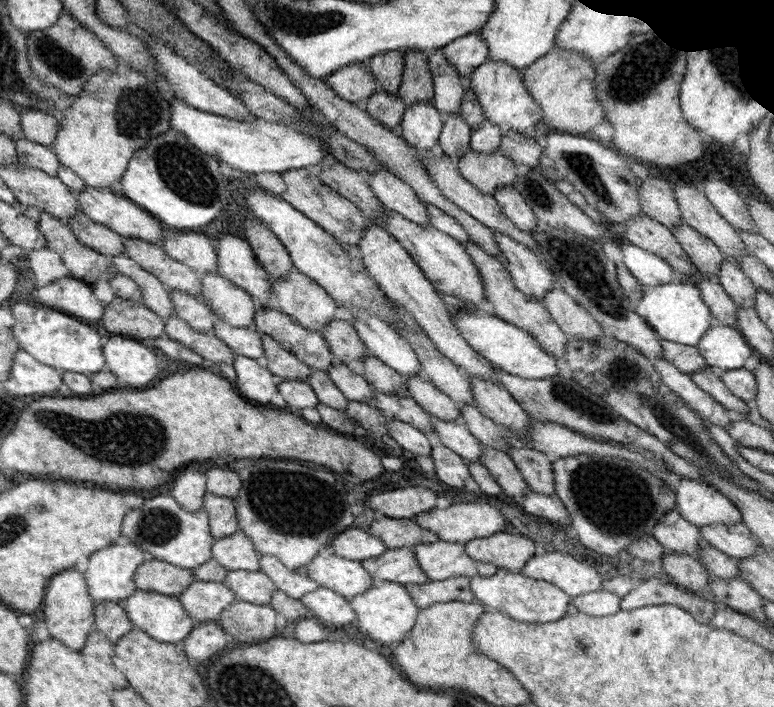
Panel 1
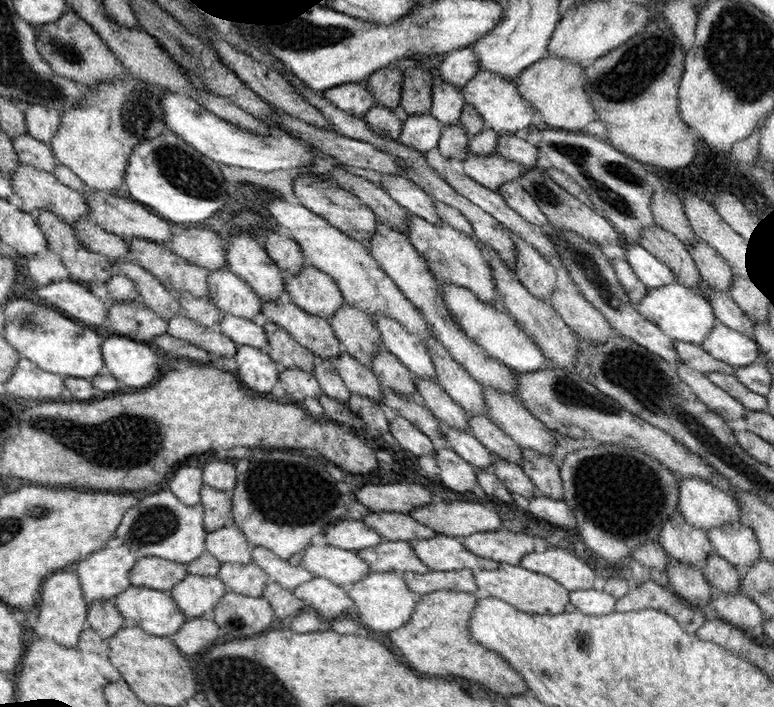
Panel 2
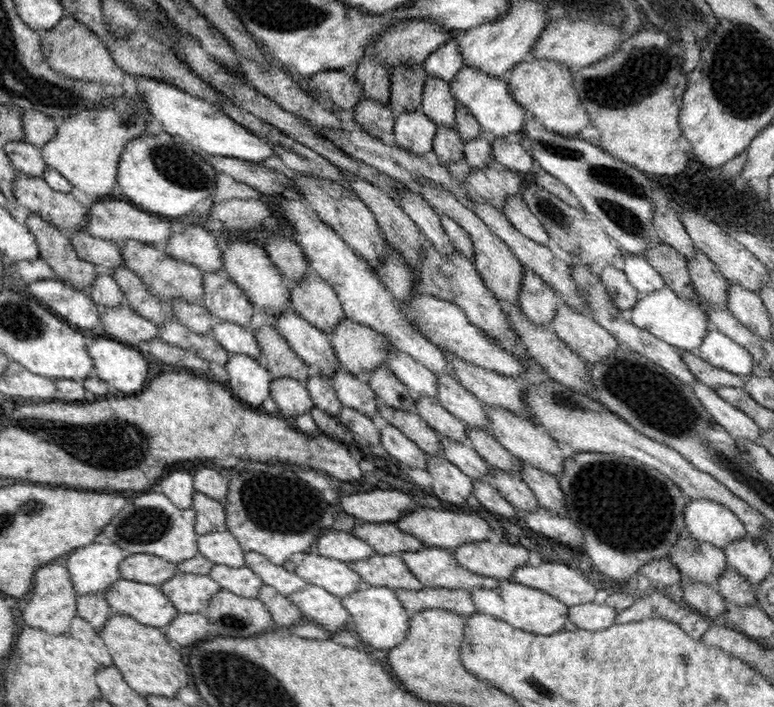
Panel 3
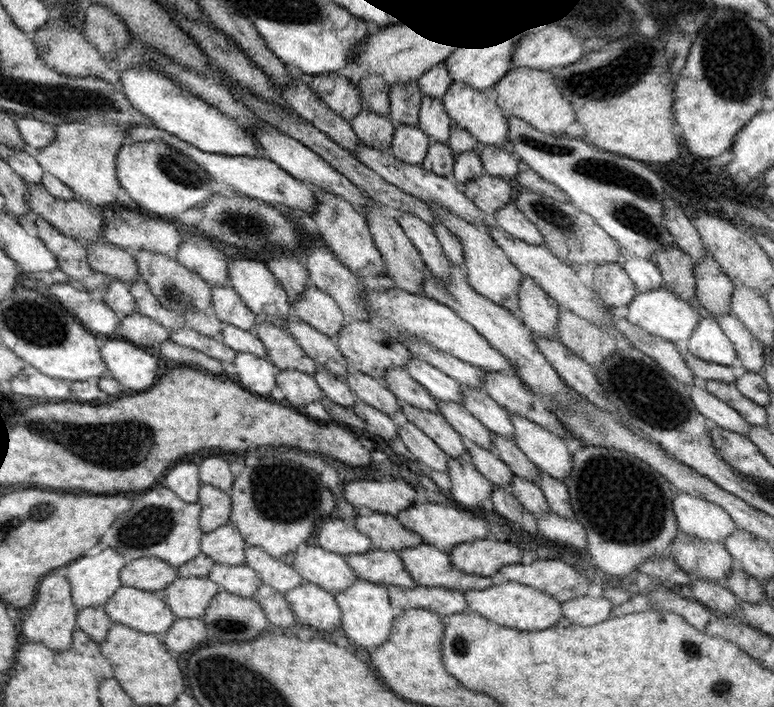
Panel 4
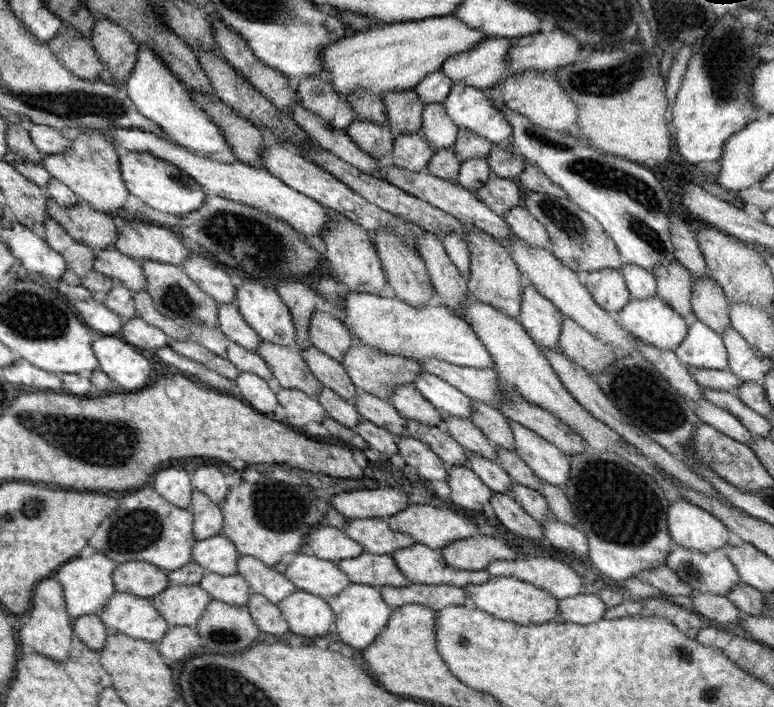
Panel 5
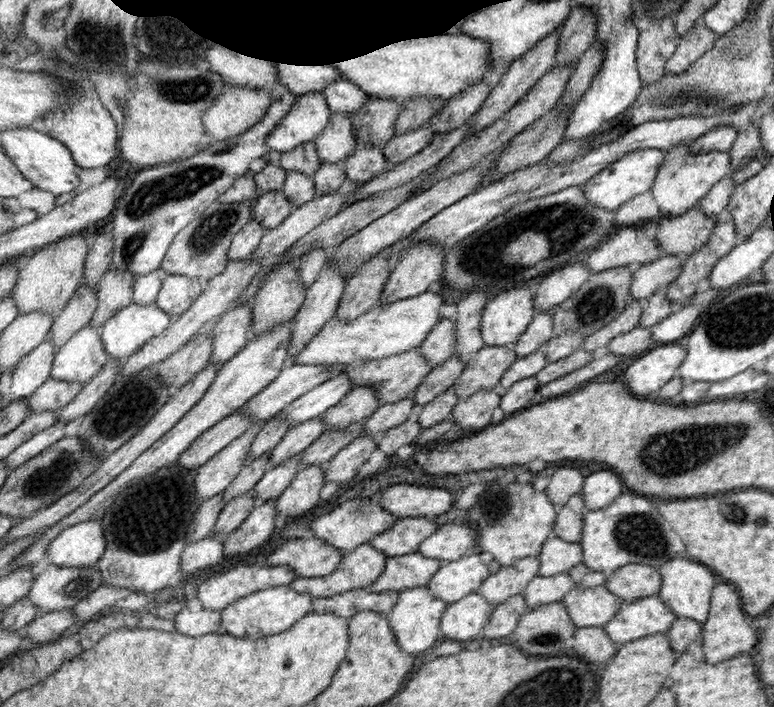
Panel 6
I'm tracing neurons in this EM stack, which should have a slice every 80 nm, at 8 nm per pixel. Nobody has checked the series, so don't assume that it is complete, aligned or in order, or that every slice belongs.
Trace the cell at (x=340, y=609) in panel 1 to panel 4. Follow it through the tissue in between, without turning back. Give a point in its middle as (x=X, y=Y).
(x=314, y=608)

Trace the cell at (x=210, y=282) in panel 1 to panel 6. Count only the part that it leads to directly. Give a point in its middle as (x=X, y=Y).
(x=540, y=330)

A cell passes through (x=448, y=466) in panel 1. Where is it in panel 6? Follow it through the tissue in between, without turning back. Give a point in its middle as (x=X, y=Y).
(x=302, y=494)

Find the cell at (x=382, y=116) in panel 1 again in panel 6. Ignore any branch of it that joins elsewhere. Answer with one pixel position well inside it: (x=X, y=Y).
(x=401, y=147)

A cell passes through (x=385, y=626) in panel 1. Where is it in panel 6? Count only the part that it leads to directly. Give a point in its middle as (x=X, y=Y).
(x=415, y=618)

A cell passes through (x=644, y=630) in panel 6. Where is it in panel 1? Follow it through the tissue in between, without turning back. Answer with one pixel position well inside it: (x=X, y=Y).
(x=163, y=616)

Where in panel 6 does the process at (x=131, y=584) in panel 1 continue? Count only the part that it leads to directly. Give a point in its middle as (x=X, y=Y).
(x=685, y=585)

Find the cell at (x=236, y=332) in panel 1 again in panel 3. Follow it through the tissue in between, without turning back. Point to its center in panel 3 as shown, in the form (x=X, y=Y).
(x=236, y=340)

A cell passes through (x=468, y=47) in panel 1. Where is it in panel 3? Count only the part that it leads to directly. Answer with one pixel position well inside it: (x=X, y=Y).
(x=444, y=63)

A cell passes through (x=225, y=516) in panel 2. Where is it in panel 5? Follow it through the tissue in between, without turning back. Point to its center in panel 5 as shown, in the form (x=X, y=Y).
(x=209, y=522)

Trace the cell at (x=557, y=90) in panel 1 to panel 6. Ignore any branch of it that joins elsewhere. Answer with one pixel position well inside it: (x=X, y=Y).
(x=236, y=109)

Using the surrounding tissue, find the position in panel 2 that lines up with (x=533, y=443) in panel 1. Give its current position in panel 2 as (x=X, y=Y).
(x=536, y=443)

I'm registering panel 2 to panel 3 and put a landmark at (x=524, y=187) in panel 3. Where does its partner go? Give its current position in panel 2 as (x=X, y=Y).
(x=524, y=178)

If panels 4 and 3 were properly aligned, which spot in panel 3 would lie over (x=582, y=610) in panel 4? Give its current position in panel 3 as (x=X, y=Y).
(x=584, y=616)

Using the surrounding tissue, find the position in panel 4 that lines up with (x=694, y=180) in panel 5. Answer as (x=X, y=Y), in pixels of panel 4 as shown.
(x=696, y=176)

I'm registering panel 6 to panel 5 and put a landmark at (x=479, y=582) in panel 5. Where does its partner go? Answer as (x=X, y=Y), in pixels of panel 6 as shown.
(x=297, y=590)

